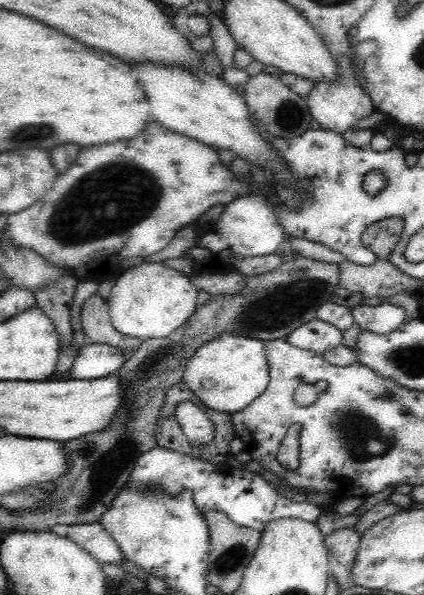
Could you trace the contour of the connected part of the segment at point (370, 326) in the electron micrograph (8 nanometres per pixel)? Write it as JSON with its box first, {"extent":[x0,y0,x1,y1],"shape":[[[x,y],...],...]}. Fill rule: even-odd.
{"extent":[352,303,406,335],"shape":[[[381,303],[377,306],[358,305],[353,308],[352,316],[360,331],[389,335],[405,323],[406,315],[399,305]]]}

